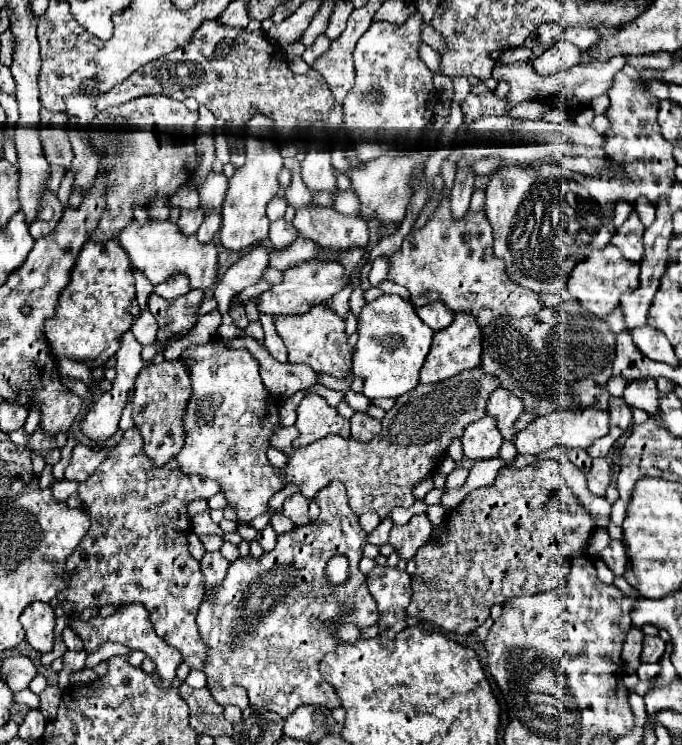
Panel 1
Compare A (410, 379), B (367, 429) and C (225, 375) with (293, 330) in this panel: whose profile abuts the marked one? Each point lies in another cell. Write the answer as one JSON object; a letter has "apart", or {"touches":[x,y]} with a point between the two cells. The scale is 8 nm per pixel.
{"A":{"touches":[352,361]},"B":"apart","C":"apart"}

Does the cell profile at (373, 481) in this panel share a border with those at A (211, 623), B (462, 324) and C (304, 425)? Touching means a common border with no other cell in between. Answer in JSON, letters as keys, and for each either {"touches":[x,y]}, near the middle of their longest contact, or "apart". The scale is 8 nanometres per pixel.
{"A":{"touches":[346,494]},"B":{"touches":[451,376]},"C":{"touches":[314,441]}}

